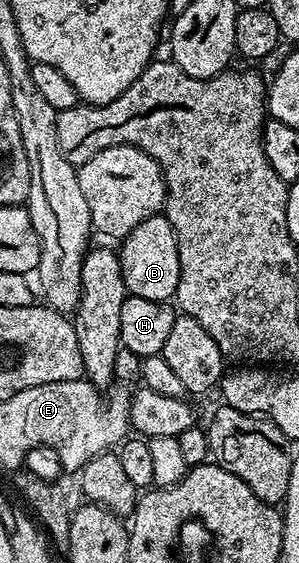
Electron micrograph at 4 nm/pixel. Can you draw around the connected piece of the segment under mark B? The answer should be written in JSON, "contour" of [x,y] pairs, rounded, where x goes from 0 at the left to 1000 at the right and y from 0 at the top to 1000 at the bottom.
{"contour":[[[545,378],[502,384],[448,405],[398,432],[401,474],[415,492],[418,517],[438,526],[475,526],[475,533],[559,536],[585,531],[595,512],[602,471],[595,469],[595,433],[582,405]]]}

